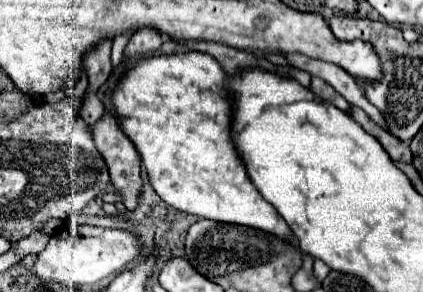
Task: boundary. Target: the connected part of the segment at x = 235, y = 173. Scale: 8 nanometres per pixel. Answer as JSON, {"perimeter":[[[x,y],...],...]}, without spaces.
{"perimeter":[[[174,53],[174,55],[152,55],[140,59],[130,71],[122,75],[112,91],[112,111],[120,123],[124,135],[134,143],[142,157],[150,185],[170,207],[196,215],[200,219],[212,219],[222,223],[236,223],[256,227],[278,237],[290,237],[292,231],[286,221],[274,211],[270,203],[248,183],[246,169],[238,159],[230,143],[230,115],[232,101],[226,91],[226,73],[208,53]]]}

